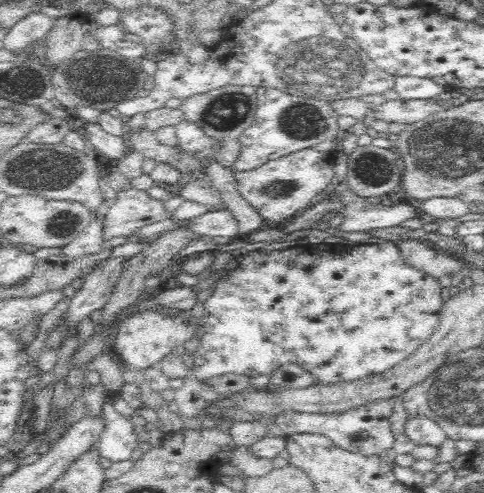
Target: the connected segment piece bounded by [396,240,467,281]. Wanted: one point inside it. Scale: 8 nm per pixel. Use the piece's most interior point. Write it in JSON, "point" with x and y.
{"point":[415,253]}

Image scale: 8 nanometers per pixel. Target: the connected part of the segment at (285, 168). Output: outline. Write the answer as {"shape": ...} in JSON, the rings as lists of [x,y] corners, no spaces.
{"shape":[[[311,149],[298,150],[250,170],[237,171],[234,173],[236,191],[258,212],[262,221],[283,224],[308,209],[314,195],[330,185],[335,176],[333,162],[334,154]]]}

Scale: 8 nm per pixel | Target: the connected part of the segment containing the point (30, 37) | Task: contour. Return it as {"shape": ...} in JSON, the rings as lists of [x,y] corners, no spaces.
{"shape":[[[32,11],[32,14],[26,14],[11,26],[9,36],[4,41],[4,48],[9,51],[20,50],[24,46],[40,42],[52,30],[53,25],[54,18]]]}

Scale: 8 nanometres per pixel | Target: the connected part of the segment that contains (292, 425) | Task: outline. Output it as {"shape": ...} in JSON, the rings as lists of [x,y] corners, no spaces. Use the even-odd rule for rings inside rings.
{"shape":[[[380,399],[359,407],[352,407],[341,413],[332,414],[298,414],[288,412],[272,420],[279,428],[280,434],[321,434],[327,436],[336,446],[352,453],[363,455],[380,455],[388,448],[393,448],[395,433],[390,429],[390,416],[394,410],[391,399]]]}

